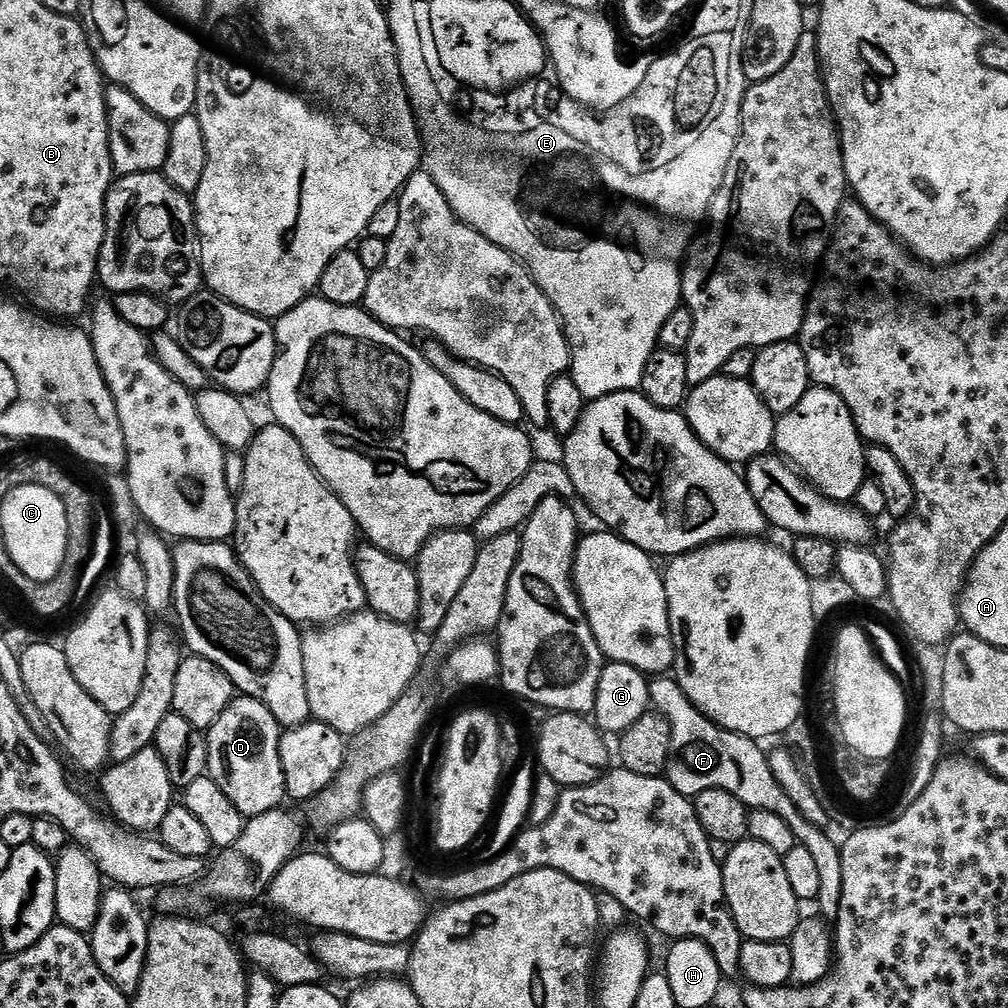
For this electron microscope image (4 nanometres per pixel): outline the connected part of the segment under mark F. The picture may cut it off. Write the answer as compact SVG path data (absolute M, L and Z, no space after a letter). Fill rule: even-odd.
M660 674L648 685L648 699L651 707L670 722L670 758L666 779L678 794L695 798L702 790L726 790L726 794L734 794L738 802L742 802L749 810L770 810L770 814L778 814L794 830L797 844L806 846L814 857L814 867L818 870L818 898L815 907L820 907L819 915L825 921L835 922L842 902L842 858L841 845L835 844L827 836L825 829L807 821L799 812L794 802L787 797L786 791L774 778L770 770L769 753L760 748L757 741L749 736L734 734L725 728L719 728L714 721L706 718L686 698L675 678L668 674Z

